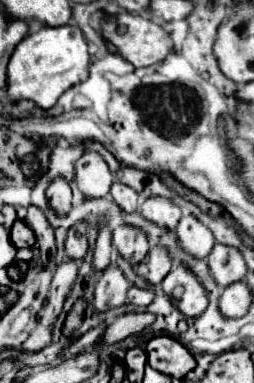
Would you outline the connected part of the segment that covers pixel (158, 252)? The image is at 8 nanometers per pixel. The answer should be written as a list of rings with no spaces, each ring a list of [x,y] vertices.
[[[151,247],[147,259],[135,269],[139,277],[143,277],[147,283],[151,285],[157,285],[161,283],[167,273],[171,269],[171,259],[169,259],[169,253],[163,249],[163,247]]]

